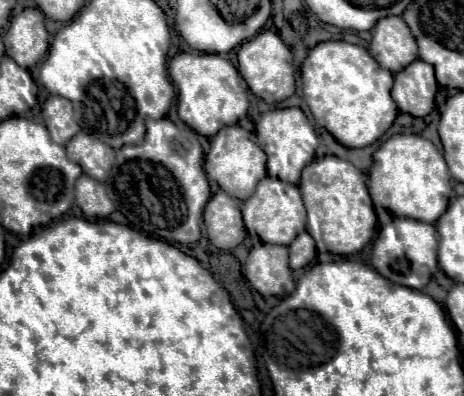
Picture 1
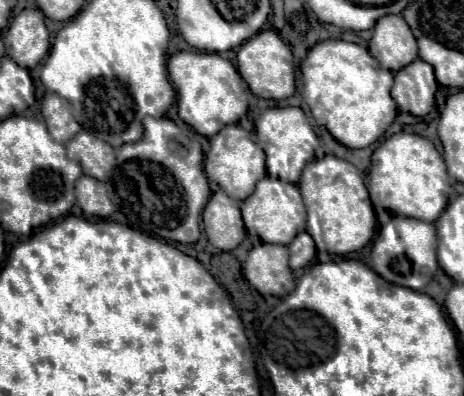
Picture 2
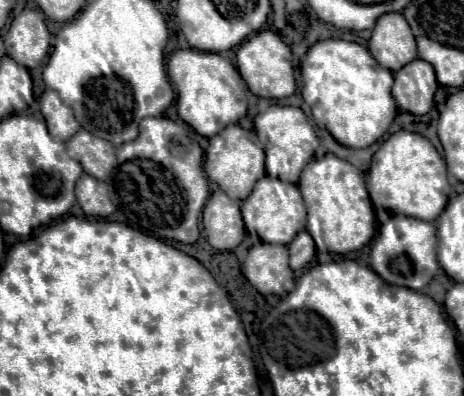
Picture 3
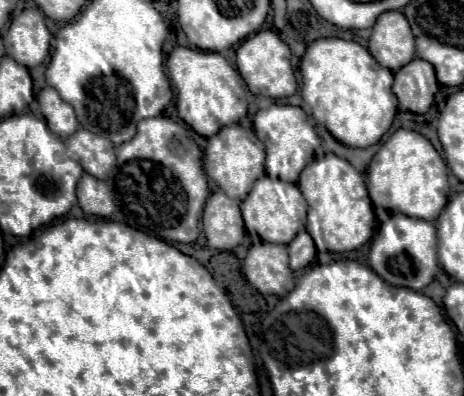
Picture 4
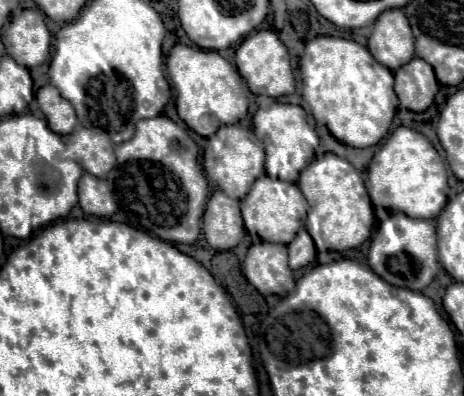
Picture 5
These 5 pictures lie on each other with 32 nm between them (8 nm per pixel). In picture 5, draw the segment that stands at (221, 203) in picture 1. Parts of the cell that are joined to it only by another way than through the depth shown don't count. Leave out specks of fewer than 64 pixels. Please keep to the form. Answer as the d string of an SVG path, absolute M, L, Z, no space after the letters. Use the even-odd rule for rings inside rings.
M216 190L204 212L204 234L214 250L232 250L244 236L244 222L240 216L240 202Z

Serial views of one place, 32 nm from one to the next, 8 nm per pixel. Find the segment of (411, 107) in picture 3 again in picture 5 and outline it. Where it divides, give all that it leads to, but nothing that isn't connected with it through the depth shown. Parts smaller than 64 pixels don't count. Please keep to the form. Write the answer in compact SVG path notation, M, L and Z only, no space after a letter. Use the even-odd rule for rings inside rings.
M412 58L394 72L394 78L394 90L404 108L412 112L424 112L432 106L438 92L438 80L428 62L422 58Z

